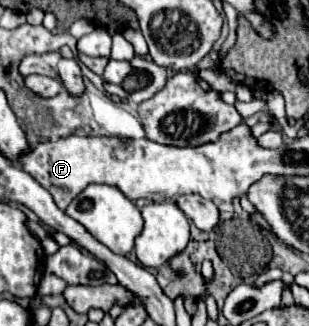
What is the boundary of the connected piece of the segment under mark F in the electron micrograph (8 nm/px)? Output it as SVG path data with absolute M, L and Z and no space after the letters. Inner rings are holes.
M242 122L242 126L236 126L234 130L222 134L218 142L210 142L206 146L196 148L176 148L176 146L164 146L152 140L122 140L122 138L96 138L96 136L79 136L76 134L58 138L58 140L46 140L38 142L30 148L30 152L18 156L18 164L24 172L28 172L36 182L40 182L52 196L60 210L66 210L66 206L80 194L88 184L110 184L116 186L126 198L130 200L166 200L176 198L182 194L200 194L202 198L210 200L224 200L230 202L250 188L252 182L262 178L262 174L292 174L290 172L290 152L288 148L278 150L266 150L258 146L258 142L250 136L250 128Z

